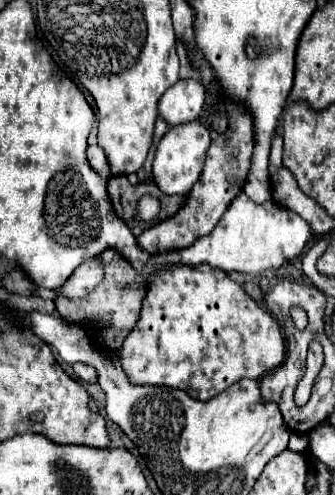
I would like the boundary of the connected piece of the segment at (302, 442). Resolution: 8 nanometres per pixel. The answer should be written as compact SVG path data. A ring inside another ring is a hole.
M291 434L288 448L294 452L302 452L308 448L308 436L304 434Z

